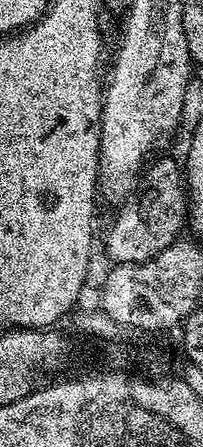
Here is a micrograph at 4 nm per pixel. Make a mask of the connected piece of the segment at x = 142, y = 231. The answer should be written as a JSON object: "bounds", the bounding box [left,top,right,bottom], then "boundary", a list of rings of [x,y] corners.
{"bounds":[104,159,187,264],"boundary":[[[155,159],[145,168],[137,188],[129,194],[106,237],[104,251],[111,264],[146,262],[179,238],[187,222],[187,188],[179,160]]]}

